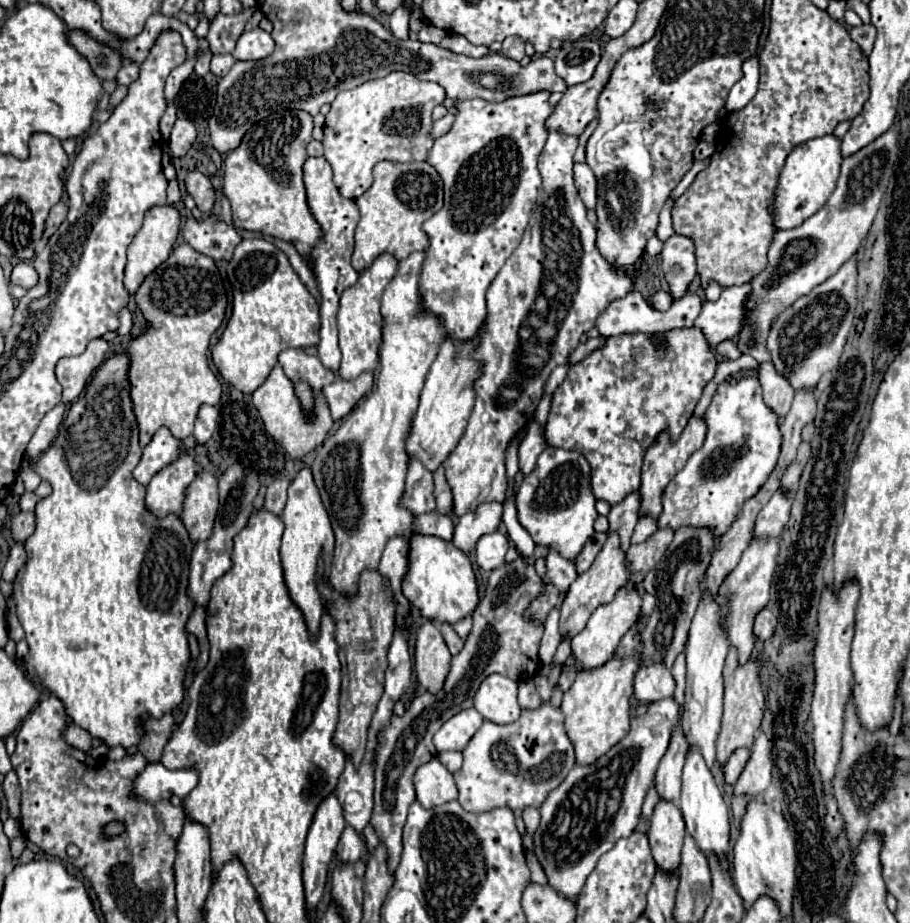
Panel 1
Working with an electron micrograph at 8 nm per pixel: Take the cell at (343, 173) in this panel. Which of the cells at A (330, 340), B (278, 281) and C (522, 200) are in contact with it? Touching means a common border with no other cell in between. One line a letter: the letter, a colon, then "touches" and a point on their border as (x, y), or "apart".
A: touches (333, 182)
B: apart
C: touches (430, 150)

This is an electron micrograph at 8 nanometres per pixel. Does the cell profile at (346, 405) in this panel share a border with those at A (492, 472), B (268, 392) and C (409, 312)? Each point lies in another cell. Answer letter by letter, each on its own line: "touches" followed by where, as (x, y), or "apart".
A: apart
B: touches (327, 405)
C: touches (357, 403)

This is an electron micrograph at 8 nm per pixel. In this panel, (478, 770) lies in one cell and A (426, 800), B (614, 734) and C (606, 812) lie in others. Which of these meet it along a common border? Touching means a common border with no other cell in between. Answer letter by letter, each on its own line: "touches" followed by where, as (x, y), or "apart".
A: touches (455, 785)
B: touches (566, 735)
C: touches (557, 786)

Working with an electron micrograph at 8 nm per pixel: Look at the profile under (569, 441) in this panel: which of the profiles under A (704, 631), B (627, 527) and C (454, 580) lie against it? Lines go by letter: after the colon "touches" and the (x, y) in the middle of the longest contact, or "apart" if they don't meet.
A: apart
B: touches (624, 499)
C: apart

